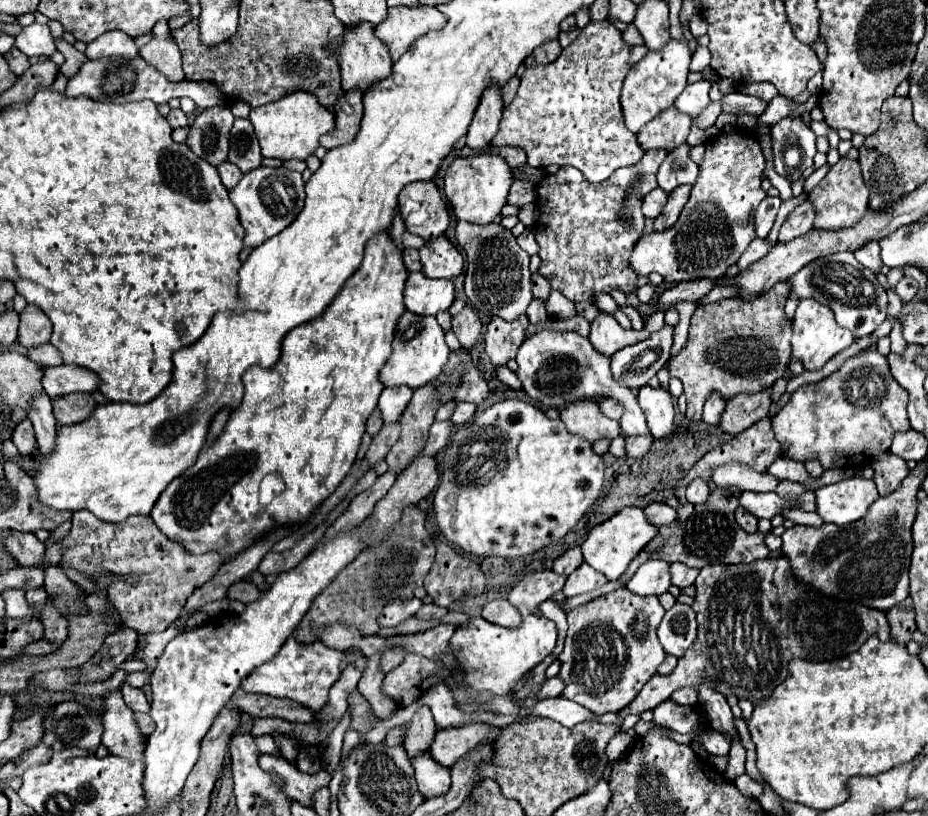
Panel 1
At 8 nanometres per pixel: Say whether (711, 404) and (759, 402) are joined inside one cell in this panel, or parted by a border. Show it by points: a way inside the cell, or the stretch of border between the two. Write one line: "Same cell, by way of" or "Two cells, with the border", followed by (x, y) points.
Two cells, with the border (718, 426), (719, 420), (721, 419), (722, 413), (725, 409), (726, 400)

